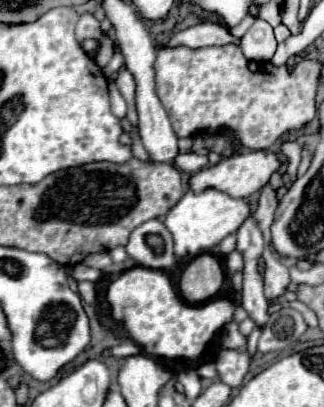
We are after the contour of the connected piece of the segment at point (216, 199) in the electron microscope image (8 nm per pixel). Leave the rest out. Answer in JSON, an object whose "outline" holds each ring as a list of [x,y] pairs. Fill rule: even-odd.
{"outline":[[[205,189],[203,193],[187,191],[179,203],[167,213],[165,227],[171,231],[175,241],[175,255],[177,257],[197,257],[211,247],[219,245],[227,235],[235,233],[239,225],[249,217],[249,203],[245,199],[233,199],[227,193]]]}

